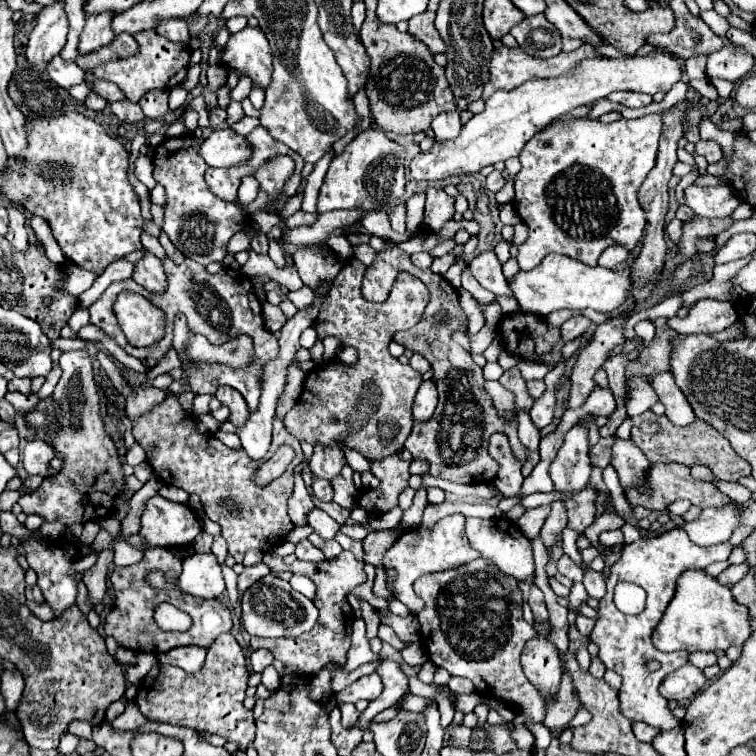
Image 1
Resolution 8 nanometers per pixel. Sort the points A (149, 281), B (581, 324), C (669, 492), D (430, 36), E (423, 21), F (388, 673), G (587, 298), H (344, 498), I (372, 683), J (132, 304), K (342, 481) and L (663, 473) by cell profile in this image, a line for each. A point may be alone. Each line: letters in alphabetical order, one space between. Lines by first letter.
A
B
C L
D E
F
G
H K
I
J

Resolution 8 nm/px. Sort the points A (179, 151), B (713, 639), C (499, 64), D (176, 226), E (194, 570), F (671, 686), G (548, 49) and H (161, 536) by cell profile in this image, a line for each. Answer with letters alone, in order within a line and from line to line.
A D
B
C
E
F
G
H

